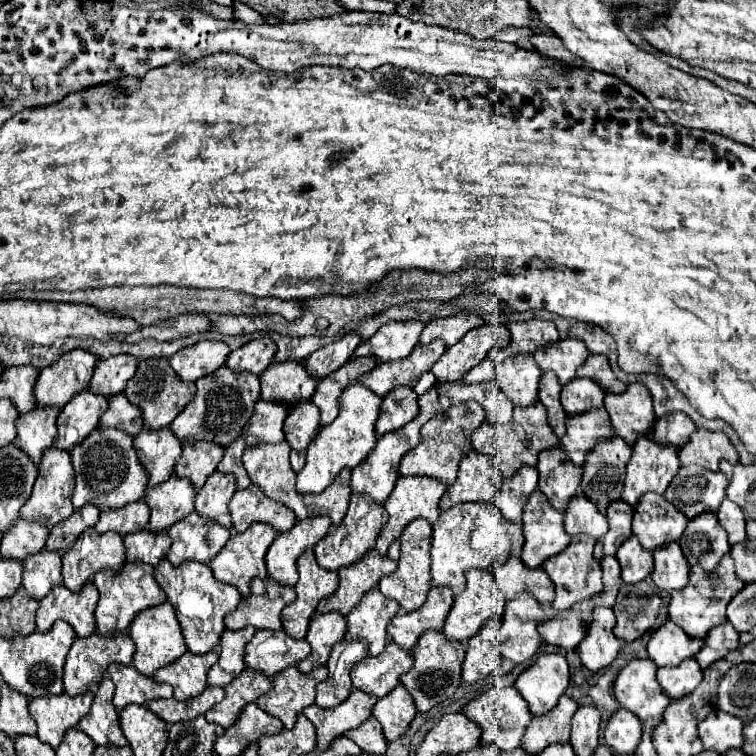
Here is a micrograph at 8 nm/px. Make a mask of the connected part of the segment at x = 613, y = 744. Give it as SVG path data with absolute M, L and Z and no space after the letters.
M619 709L611 715L603 737L605 737L605 743L615 753L629 755L637 749L637 745L641 741L641 723L631 711Z

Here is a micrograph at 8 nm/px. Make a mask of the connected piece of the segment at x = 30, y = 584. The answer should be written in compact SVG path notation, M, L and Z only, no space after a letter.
M41 551L23 561L23 587L31 599L41 601L53 587L61 583L61 557L57 553Z

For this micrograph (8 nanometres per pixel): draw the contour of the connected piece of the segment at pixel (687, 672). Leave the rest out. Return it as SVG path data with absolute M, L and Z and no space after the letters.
M685 659L677 667L661 667L657 671L657 681L671 701L679 701L695 691L701 683L703 671L695 659Z

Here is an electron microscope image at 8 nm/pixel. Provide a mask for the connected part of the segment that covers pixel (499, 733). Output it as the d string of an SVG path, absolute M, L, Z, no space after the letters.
M493 687L487 693L475 697L463 707L467 719L481 727L481 739L485 743L495 743L503 751L513 751L521 745L521 737L529 725L529 709L525 699L517 693L515 687Z

